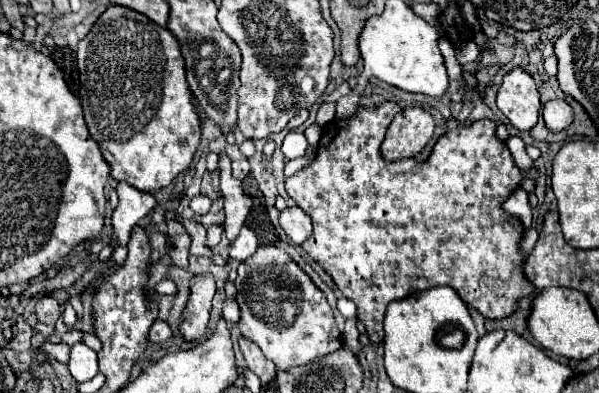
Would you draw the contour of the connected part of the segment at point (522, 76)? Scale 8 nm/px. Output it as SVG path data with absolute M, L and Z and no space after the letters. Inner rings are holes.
M516 66L504 76L498 88L496 106L518 130L534 128L542 106L538 88L524 68Z

